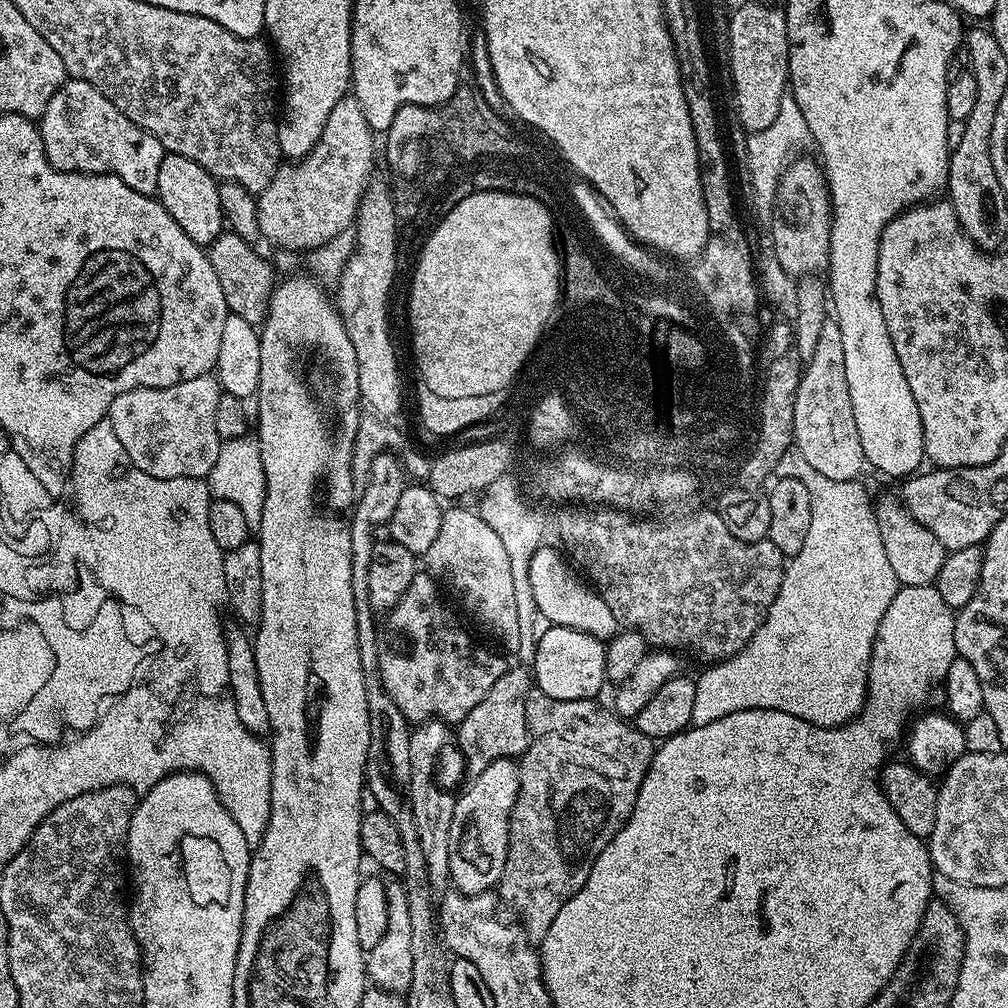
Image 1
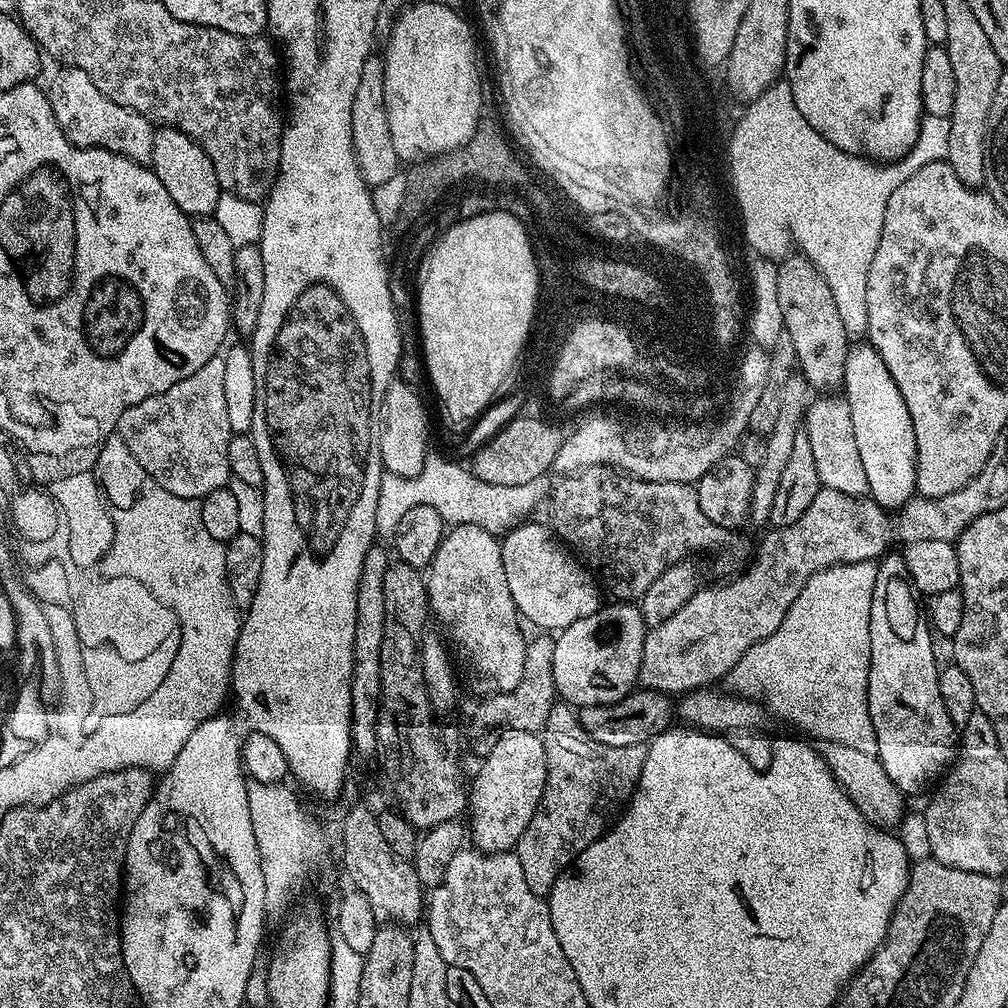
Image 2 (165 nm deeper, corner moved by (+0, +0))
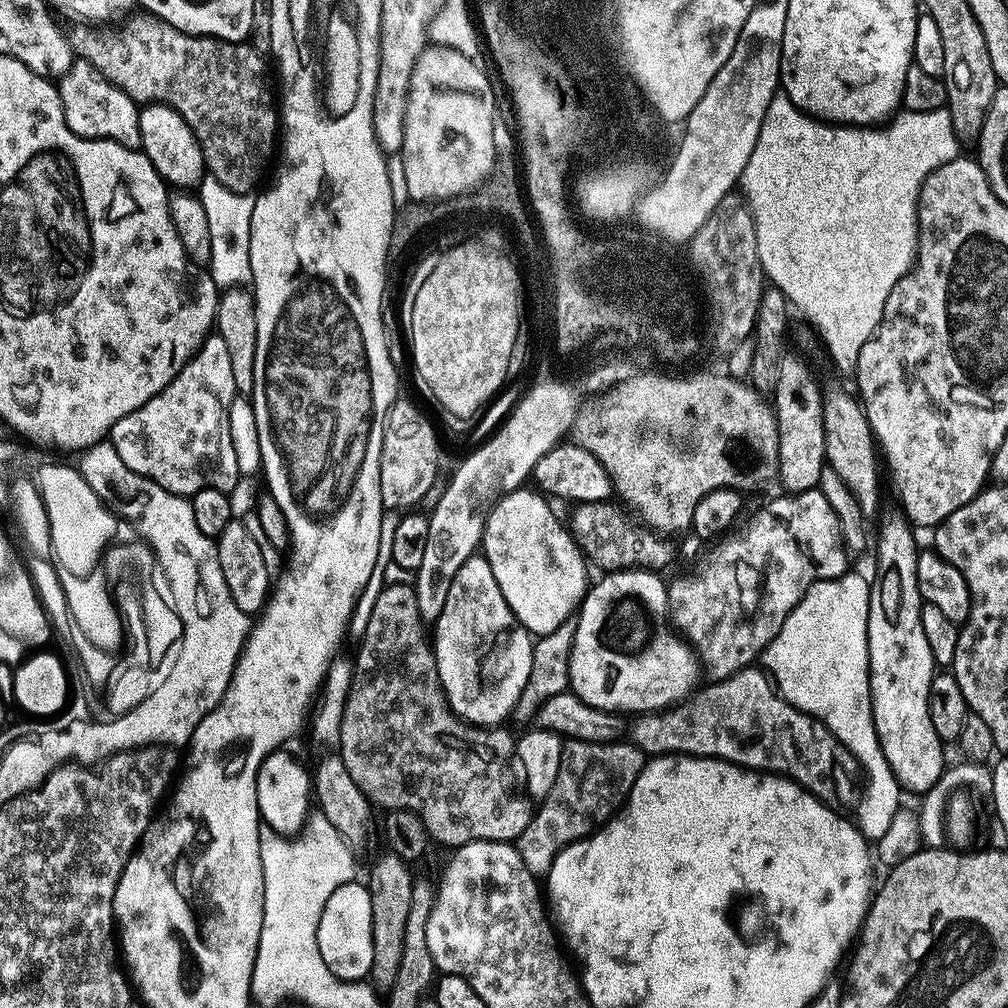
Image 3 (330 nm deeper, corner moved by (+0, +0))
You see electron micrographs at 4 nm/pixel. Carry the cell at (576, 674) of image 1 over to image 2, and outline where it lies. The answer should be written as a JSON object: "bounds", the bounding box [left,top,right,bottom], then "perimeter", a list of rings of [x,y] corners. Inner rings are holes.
{"bounds":[554,602,646,709],"perimeter":[[[611,602],[555,637],[554,682],[561,701],[577,709],[613,704],[637,687],[646,625],[632,602]]]}

